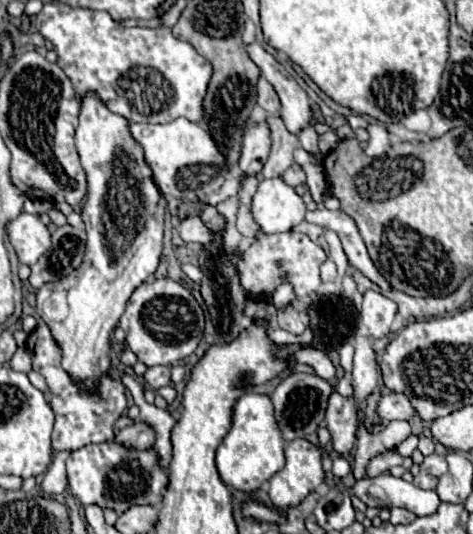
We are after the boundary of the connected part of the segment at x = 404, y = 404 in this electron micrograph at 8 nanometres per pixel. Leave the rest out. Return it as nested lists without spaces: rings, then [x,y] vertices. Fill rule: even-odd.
[[[388,393],[382,397],[382,401],[378,405],[378,415],[384,423],[388,423],[394,419],[412,419],[416,415],[416,411],[414,411],[414,407],[406,395]]]

